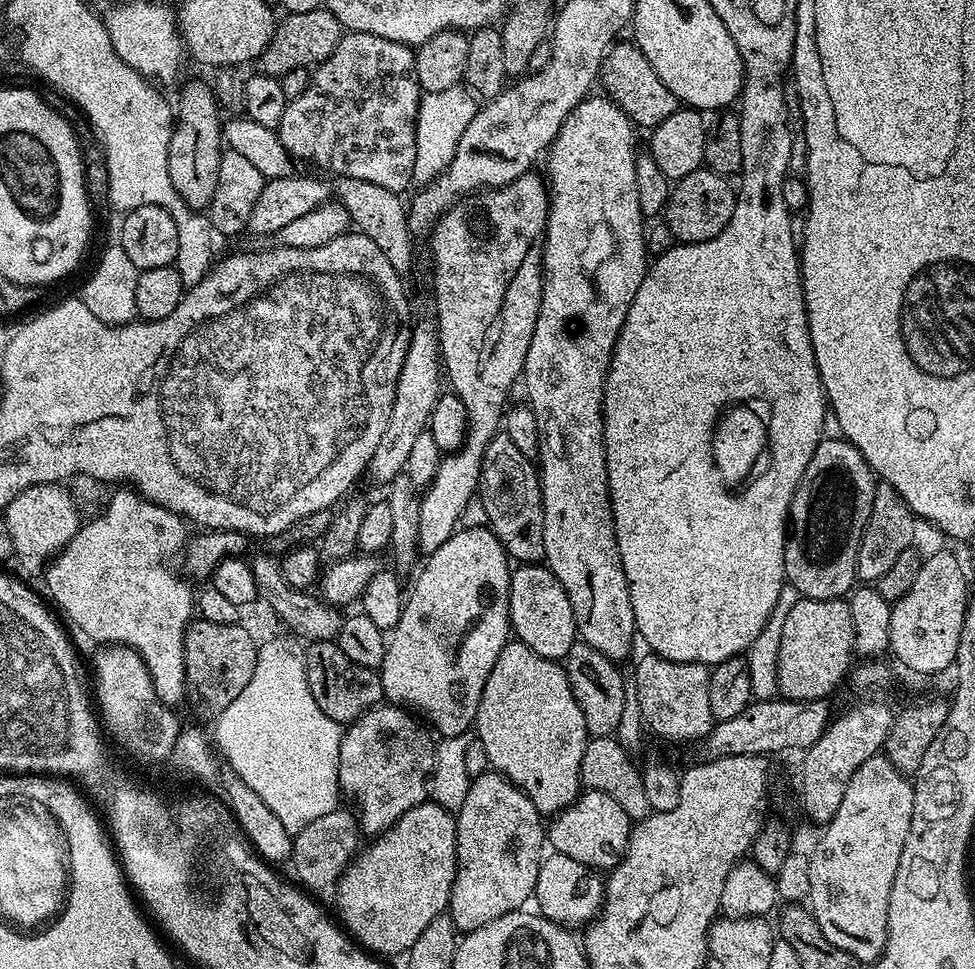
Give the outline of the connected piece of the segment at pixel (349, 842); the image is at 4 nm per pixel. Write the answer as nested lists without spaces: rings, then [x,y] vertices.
[[[337,808],[330,815],[322,819],[314,819],[304,828],[297,829],[293,835],[290,857],[299,880],[297,883],[314,894],[324,890],[331,891],[355,857],[359,849],[358,838],[360,839],[359,819],[343,808]]]

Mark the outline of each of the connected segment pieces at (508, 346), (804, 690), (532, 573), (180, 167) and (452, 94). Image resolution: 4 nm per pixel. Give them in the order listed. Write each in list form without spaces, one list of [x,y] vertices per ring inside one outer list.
[[[535,171],[520,176],[514,182],[510,182],[504,188],[490,188],[481,190],[471,196],[464,197],[459,204],[453,204],[451,208],[440,213],[435,224],[430,229],[432,236],[432,292],[436,295],[436,313],[434,319],[440,338],[440,355],[442,368],[446,373],[446,380],[450,383],[451,391],[460,397],[460,401],[468,411],[468,426],[473,433],[481,432],[484,438],[499,433],[502,421],[509,403],[508,391],[517,387],[521,379],[526,354],[530,350],[530,342],[534,334],[534,326],[538,322],[538,306],[542,298],[542,286],[544,285],[544,228],[548,225],[548,186],[543,175],[536,176]]]
[[[802,598],[790,610],[786,627],[782,630],[782,646],[778,646],[778,666],[776,686],[779,695],[785,700],[822,700],[831,697],[831,692],[840,684],[840,679],[853,667],[854,661],[854,622],[850,618],[847,599],[810,600]]]
[[[543,563],[521,564],[512,568],[510,598],[508,599],[510,628],[515,639],[520,640],[534,654],[547,660],[563,661],[564,655],[578,638],[574,610],[562,582]]]
[[[192,80],[180,92],[180,105],[174,108],[174,127],[170,138],[170,150],[168,151],[168,169],[170,170],[170,182],[174,190],[186,202],[186,206],[197,210],[207,210],[214,198],[214,190],[218,190],[218,166],[220,165],[220,153],[222,151],[222,109],[216,102],[216,96],[212,92],[211,83],[200,80]]]
[[[464,86],[441,92],[425,92],[421,95],[416,115],[416,150],[412,175],[417,185],[428,184],[448,168],[453,160],[454,150],[458,150],[462,134],[474,118],[477,107],[477,97]]]

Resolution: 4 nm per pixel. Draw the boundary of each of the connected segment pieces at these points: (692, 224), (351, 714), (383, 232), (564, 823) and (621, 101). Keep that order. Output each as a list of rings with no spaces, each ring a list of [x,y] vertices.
[[[705,166],[686,178],[675,181],[668,194],[668,207],[664,209],[663,219],[668,219],[668,228],[685,244],[697,244],[714,238],[730,222],[736,205],[736,192],[728,185],[729,181]]]
[[[313,640],[305,647],[306,682],[310,686],[310,694],[314,694],[314,702],[330,718],[334,718],[342,726],[347,726],[359,718],[371,707],[384,700],[384,691],[377,669],[358,666],[358,662],[350,662],[346,654],[342,654],[340,645],[331,640]]]
[[[333,175],[330,183],[338,203],[348,211],[355,231],[361,232],[374,242],[386,254],[390,266],[402,278],[408,278],[412,272],[412,240],[414,234],[408,225],[408,210],[401,193],[386,190],[386,186],[374,186],[374,182],[366,182],[349,176]]]
[[[584,790],[573,804],[547,821],[546,840],[552,852],[566,854],[566,858],[574,858],[574,862],[582,862],[593,870],[611,870],[623,860],[633,827],[634,821],[610,794]]]
[[[613,43],[608,53],[604,55],[598,77],[599,87],[603,89],[609,100],[613,100],[628,115],[637,129],[654,129],[662,122],[666,122],[670,114],[676,112],[678,101],[674,94],[670,94],[670,90],[666,90],[662,78],[654,74],[654,66],[646,62],[646,54],[642,54],[642,50],[637,48],[635,43],[620,43]]]

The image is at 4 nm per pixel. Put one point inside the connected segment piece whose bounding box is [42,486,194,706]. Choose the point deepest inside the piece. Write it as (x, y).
(114, 579)

